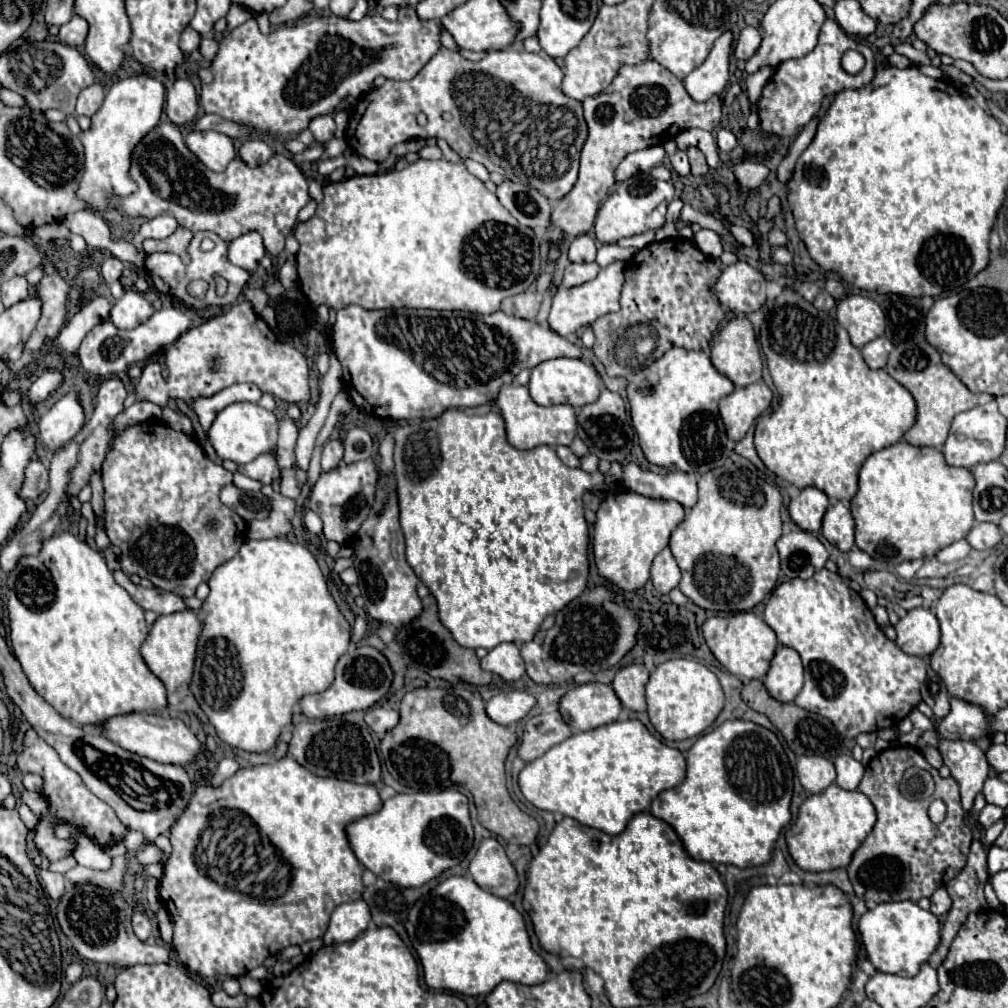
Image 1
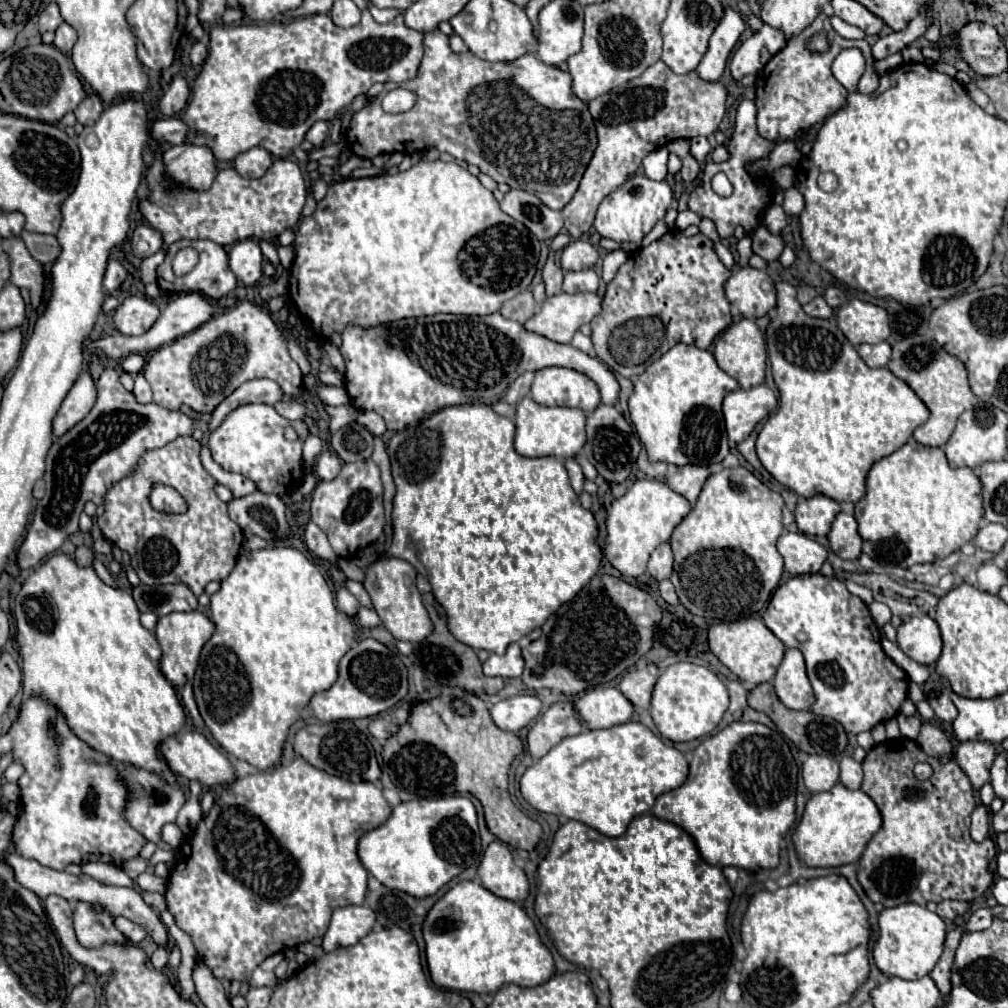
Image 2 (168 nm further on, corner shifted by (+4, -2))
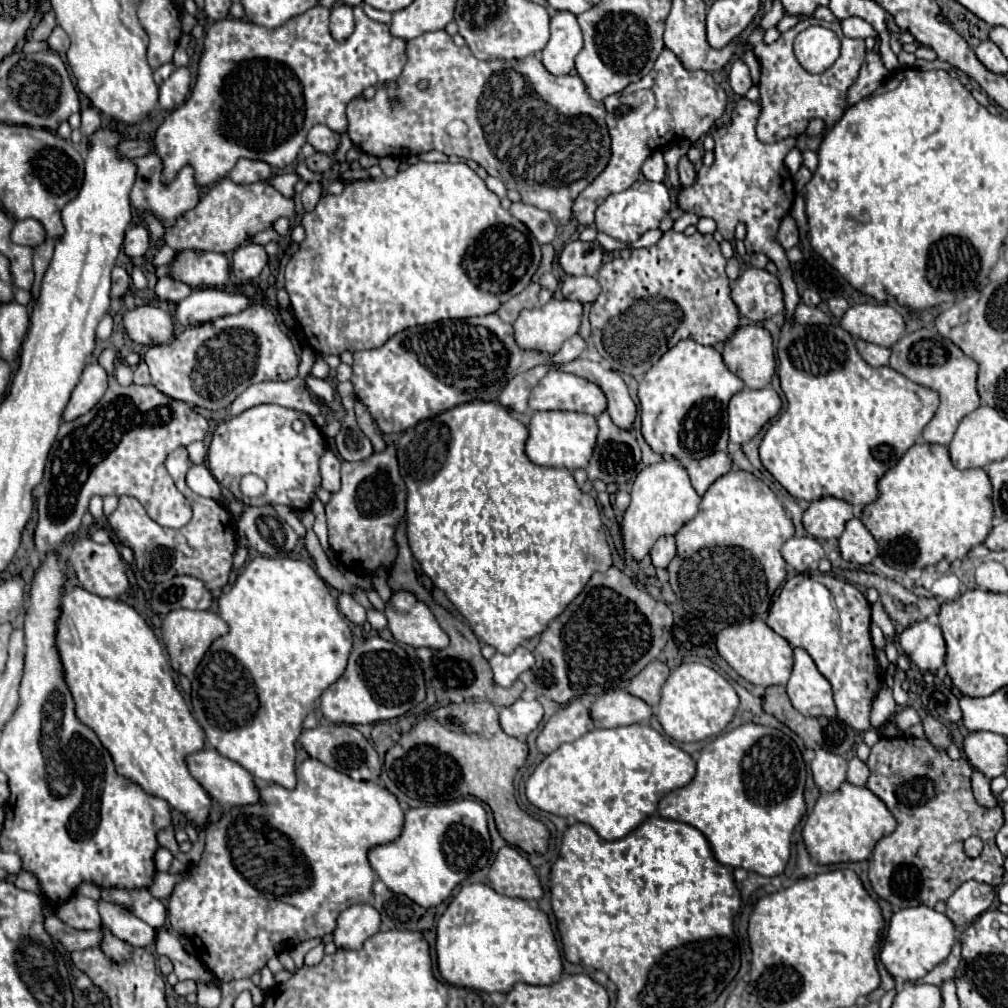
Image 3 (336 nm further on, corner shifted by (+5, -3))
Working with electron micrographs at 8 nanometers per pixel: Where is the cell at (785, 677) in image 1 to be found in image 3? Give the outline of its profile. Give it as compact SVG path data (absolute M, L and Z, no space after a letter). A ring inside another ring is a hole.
M794 648L794 668L786 684L786 694L792 706L802 716L834 716L832 688L816 670L810 654L804 648Z

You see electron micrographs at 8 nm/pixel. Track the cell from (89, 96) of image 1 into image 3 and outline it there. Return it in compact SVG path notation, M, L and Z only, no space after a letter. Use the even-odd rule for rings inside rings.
M86 108L80 112L82 114L82 124L80 124L80 130L82 130L82 136L90 136L92 132L96 132L100 126L102 126L102 120L100 120L100 114L94 110L94 108Z

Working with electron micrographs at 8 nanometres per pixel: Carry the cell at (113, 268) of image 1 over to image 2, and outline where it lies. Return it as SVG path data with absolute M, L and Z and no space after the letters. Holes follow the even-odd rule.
M109 261L109 265L107 265L107 273L105 273L105 281L103 281L105 291L111 293L111 291L119 289L121 283L125 281L125 277L127 277L125 267L123 267L119 261Z

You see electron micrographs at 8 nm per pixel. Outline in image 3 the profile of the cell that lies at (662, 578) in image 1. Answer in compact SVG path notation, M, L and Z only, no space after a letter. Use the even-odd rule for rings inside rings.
M662 536L650 550L652 556L652 564L656 568L666 568L670 564L670 560L676 554L676 544L674 544L674 536Z

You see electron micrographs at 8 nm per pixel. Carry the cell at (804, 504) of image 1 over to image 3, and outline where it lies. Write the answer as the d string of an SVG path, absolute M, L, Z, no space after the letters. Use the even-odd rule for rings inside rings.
M820 498L808 506L802 516L802 524L810 536L818 540L830 540L842 534L844 524L852 516L852 506L848 502L838 498Z

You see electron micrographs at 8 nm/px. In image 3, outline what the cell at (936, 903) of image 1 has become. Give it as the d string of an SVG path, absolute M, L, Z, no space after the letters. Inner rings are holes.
M968 880L946 902L946 916L958 928L964 928L972 924L984 910L988 910L992 900L994 900L994 890L988 884Z

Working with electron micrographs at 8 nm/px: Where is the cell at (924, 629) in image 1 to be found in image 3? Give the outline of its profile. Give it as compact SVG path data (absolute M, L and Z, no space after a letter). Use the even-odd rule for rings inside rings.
M916 622L906 628L898 636L900 648L904 654L922 670L922 672L936 672L944 664L946 644L942 638L942 630L930 622Z

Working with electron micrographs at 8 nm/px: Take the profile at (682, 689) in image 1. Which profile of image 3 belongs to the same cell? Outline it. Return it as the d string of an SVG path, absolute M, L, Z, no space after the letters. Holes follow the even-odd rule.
M680 664L662 686L656 718L664 732L676 742L700 742L718 736L732 720L738 708L738 696L730 682L704 664Z

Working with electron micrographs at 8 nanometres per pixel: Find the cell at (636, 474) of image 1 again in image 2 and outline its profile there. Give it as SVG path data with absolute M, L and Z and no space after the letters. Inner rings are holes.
M683 465L683 467L677 467L671 475L667 475L665 481L673 491L679 491L683 497L695 503L709 475L711 471L703 465Z

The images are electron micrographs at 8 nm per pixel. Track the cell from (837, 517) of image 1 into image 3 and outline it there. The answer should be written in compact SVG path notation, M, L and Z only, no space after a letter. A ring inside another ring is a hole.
M858 518L846 522L838 544L842 558L854 564L870 564L876 556L876 540Z

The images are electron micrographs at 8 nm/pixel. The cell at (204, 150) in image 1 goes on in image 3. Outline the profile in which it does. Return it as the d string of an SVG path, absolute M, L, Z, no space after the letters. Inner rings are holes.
M152 152L148 156L142 156L142 158L134 158L136 166L138 166L138 176L136 176L136 182L134 182L134 188L130 192L130 200L136 208L136 212L142 212L142 210L152 210L164 226L172 226L176 222L176 218L180 214L184 214L186 210L194 208L200 200L200 186L196 184L194 180L194 168L190 166L184 166L176 178L166 184L162 182L162 160L158 160L158 154Z

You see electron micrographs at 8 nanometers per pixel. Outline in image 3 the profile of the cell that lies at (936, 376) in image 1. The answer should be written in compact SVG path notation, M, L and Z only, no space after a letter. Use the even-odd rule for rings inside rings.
M916 330L912 334L906 334L904 338L900 338L892 348L892 356L890 356L890 366L904 374L908 380L926 386L934 392L938 392L940 396L940 406L934 414L934 418L926 424L922 438L928 444L942 444L948 446L958 422L970 414L972 410L976 410L980 406L980 398L976 392L976 372L978 366L972 358L968 358L958 346L954 346L950 340L942 338L940 334L936 334L936 330Z

